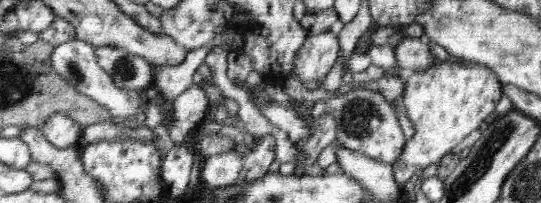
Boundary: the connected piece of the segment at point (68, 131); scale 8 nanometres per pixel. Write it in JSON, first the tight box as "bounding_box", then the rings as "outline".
{"bounding_box":[41,112,82,148],"outline":[[[56,112],[50,115],[50,119],[41,127],[41,131],[56,148],[80,147],[82,144],[82,126],[66,113]]]}

